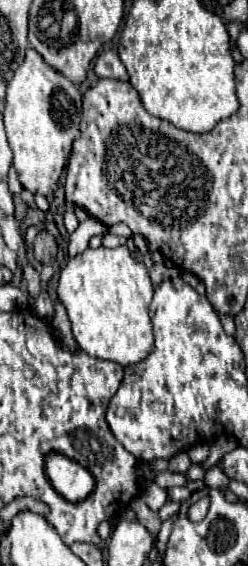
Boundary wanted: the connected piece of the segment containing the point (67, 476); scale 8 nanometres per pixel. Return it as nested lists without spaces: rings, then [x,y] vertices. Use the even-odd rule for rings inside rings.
[[[50,453],[46,457],[46,473],[52,487],[56,487],[56,491],[64,499],[80,501],[86,499],[94,489],[94,477],[90,475],[90,471],[64,455]]]

